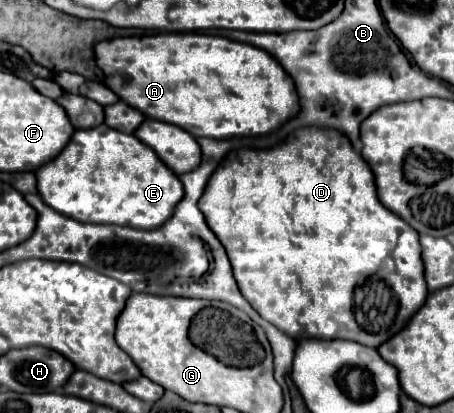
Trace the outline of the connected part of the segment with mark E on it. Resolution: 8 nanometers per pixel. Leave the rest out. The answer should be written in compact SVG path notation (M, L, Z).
M106 124L88 130L76 130L66 148L52 162L46 162L36 170L36 182L38 194L42 196L44 204L72 220L76 218L80 222L120 224L140 230L152 230L164 224L172 216L174 204L180 202L180 196L184 194L178 176L168 170L168 166L164 166L164 162L156 156L156 152L152 152L152 148L140 144L136 136L108 128Z

